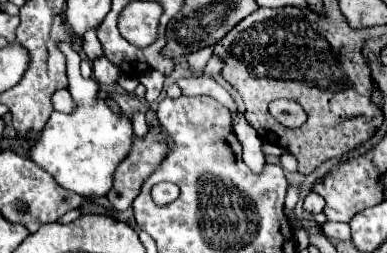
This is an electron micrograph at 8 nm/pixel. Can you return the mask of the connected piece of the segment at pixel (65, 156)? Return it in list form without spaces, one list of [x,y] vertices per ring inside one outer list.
[[[65,42],[58,47],[66,55],[68,91],[76,109],[72,113],[52,113],[40,135],[32,141],[28,155],[38,167],[46,169],[60,187],[82,197],[104,197],[112,189],[118,163],[130,153],[134,141],[132,121],[124,113],[114,113],[106,99],[98,97],[100,85],[96,81],[82,77],[80,55]]]

